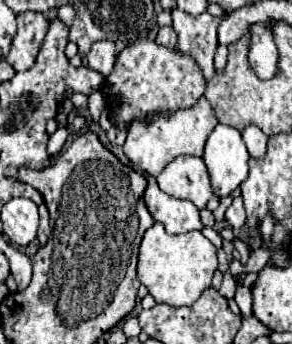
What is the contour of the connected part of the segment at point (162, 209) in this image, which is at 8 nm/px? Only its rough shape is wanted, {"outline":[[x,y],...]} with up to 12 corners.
{"outline":[[147,176],[145,204],[169,234],[201,230],[199,208]]}

